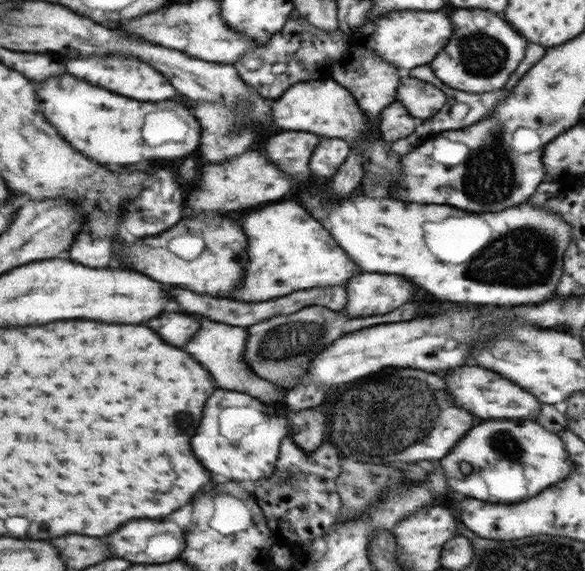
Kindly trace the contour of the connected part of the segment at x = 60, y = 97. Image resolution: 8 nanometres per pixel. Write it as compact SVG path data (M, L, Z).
M64 74L64 76L40 82L38 84L38 102L40 102L46 118L50 118L50 124L54 124L56 130L78 152L82 152L102 164L138 164L140 160L150 160L154 156L154 148L144 142L142 126L144 126L144 118L150 112L158 112L158 110L176 110L184 120L188 121L190 130L188 131L186 156L198 154L196 148L201 146L203 129L201 123L180 102L160 102L160 104L136 102L132 98L114 94L106 88L92 86L90 82L78 80L72 74Z

